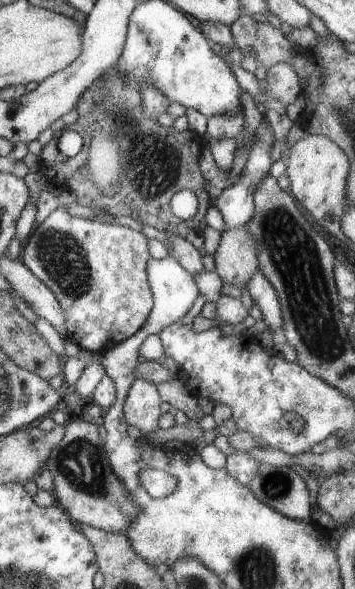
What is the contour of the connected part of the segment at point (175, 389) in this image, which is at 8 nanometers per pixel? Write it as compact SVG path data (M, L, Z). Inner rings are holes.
M175 378L172 381L157 385L159 394L165 402L169 402L172 410L181 410L187 418L199 424L204 417L197 397L189 390L187 383Z

